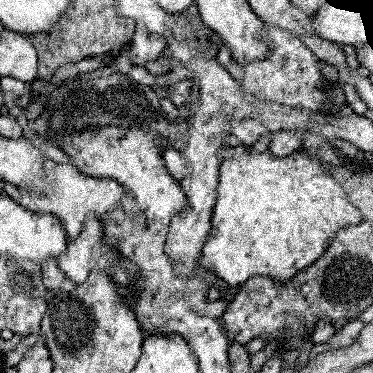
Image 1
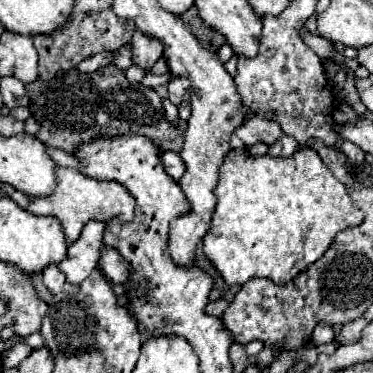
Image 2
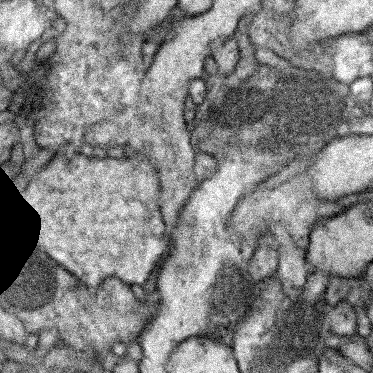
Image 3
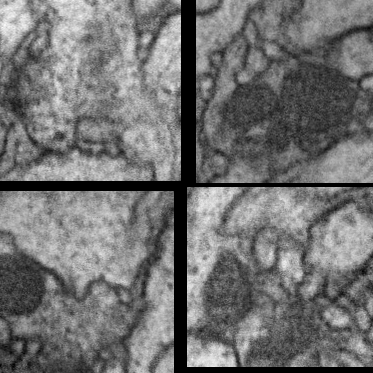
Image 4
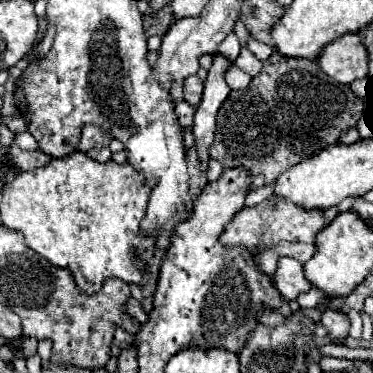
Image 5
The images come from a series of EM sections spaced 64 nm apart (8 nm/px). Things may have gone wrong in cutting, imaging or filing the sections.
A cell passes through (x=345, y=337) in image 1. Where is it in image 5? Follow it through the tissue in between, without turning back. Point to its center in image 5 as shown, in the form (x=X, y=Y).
(x=7, y=324)

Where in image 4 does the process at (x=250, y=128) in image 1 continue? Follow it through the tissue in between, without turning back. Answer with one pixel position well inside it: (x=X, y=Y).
(x=96, y=131)

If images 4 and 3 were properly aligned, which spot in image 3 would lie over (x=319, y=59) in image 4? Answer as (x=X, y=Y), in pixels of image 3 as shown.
(x=310, y=63)

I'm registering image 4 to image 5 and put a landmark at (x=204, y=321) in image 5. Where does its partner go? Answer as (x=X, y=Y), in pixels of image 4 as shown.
(x=203, y=314)

